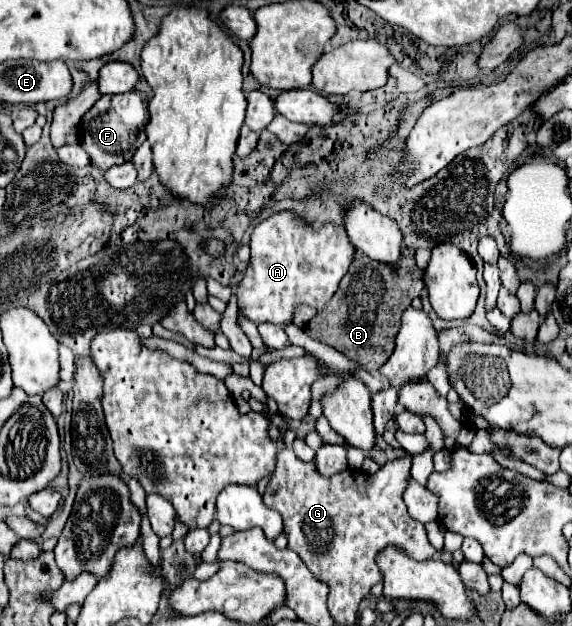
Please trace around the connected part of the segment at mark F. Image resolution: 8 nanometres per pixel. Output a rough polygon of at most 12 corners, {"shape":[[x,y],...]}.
{"shape":[[103,95],[81,145],[107,171],[147,139],[147,95]]}

